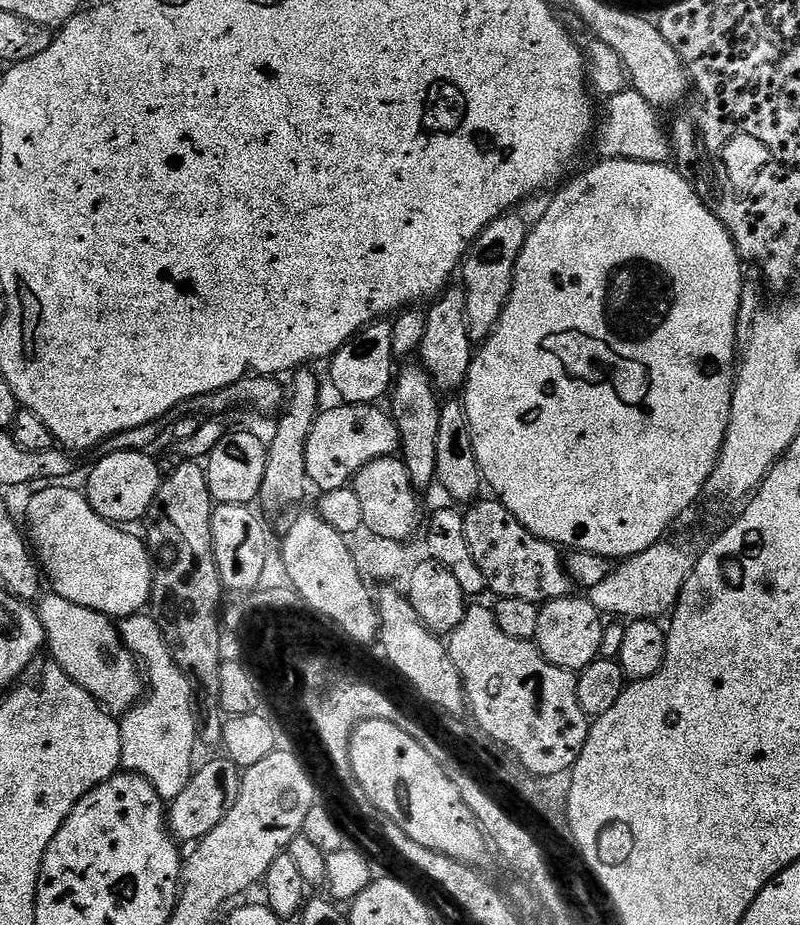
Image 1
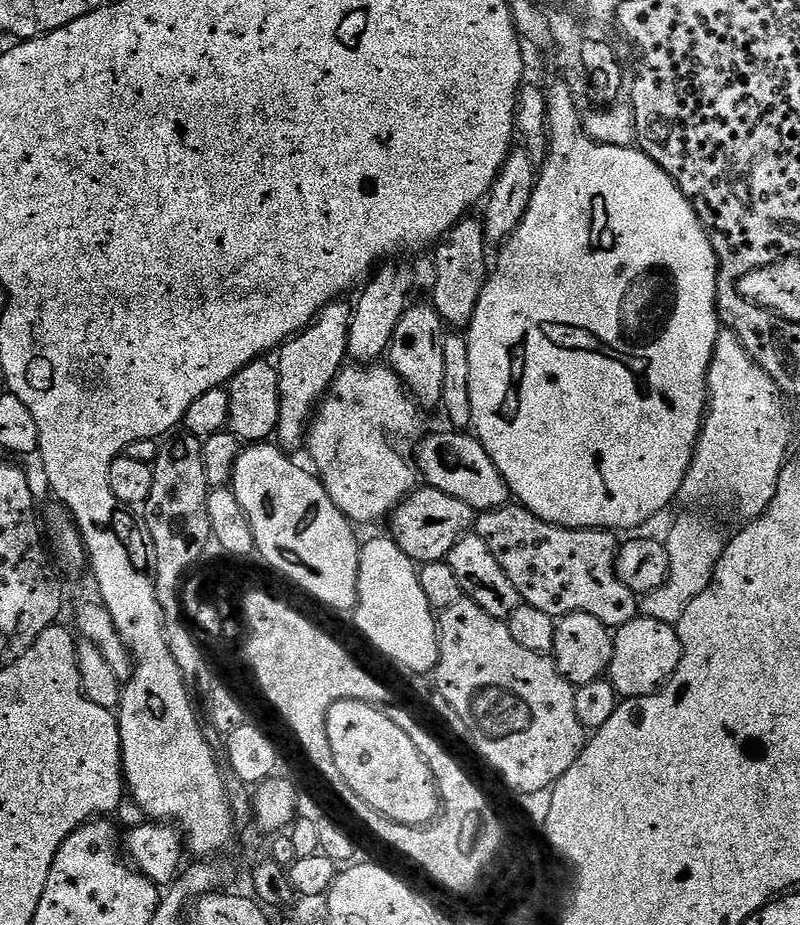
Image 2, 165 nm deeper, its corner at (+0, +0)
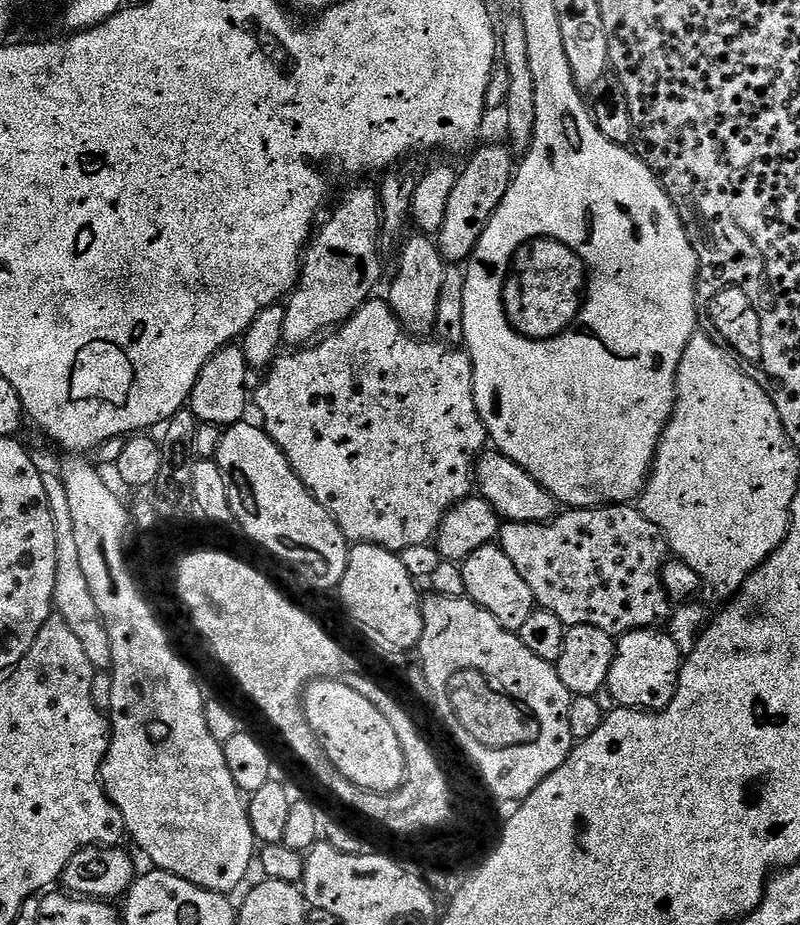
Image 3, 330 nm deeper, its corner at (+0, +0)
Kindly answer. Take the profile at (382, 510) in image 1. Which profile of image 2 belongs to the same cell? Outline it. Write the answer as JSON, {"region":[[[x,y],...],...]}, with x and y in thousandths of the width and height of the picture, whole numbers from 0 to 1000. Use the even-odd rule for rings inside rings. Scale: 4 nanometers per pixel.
{"region":[[[534,525],[521,526],[519,532],[506,536],[488,555],[490,572],[488,578],[499,592],[506,597],[521,611],[541,610],[555,605],[563,599],[563,595],[575,585],[575,581],[589,576],[593,571],[593,555],[588,547],[579,545],[573,538],[563,538],[563,534],[553,534],[553,530]]]}

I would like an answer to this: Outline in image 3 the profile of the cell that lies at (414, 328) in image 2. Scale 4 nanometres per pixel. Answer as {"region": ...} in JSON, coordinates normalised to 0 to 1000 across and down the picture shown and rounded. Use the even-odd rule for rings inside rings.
{"region":[[[511,254],[499,265],[500,278],[495,281],[495,295],[490,298],[490,308],[485,311],[483,328],[490,332],[490,338],[500,346],[500,351],[513,362],[535,365],[541,362],[548,344],[548,321],[553,315],[553,301],[558,282],[550,274],[550,265],[539,254]]]}

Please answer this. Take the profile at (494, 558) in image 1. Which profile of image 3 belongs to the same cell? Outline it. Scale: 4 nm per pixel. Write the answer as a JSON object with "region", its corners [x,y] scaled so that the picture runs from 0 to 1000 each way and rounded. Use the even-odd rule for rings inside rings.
{"region":[[[789,544],[783,545],[761,545],[754,549],[710,549],[683,563],[681,566],[673,564],[643,564],[641,562],[626,565],[625,578],[623,581],[625,592],[643,608],[648,621],[653,621],[658,634],[663,634],[663,642],[668,642],[671,654],[679,661],[693,664],[710,679],[718,677],[748,677],[748,681],[758,681],[768,690],[774,690],[791,681],[803,681],[804,679],[820,679],[821,677],[834,676],[835,667],[843,661],[843,654],[835,646],[835,640],[830,636],[830,630],[825,624],[825,617],[830,615],[833,606],[838,601],[838,594],[828,573],[811,564],[799,551],[799,548]]]}

